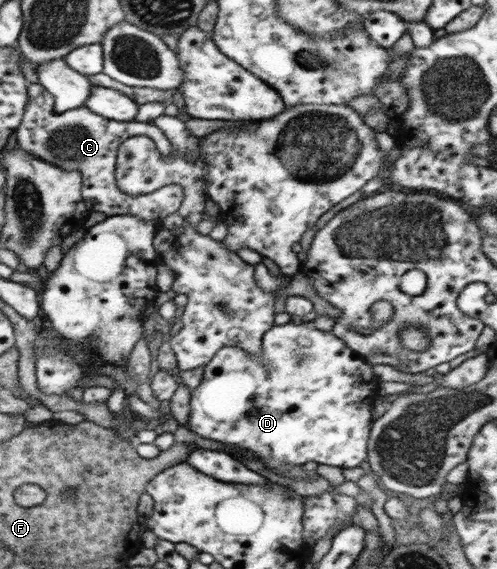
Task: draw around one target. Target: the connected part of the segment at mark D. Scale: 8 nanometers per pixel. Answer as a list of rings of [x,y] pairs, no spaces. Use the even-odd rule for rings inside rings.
[[[292,321],[288,324],[273,325],[262,335],[261,354],[247,354],[243,349],[237,347],[223,347],[219,349],[213,359],[204,367],[204,374],[201,383],[190,392],[190,419],[188,425],[189,430],[205,437],[205,439],[213,439],[223,444],[233,444],[251,451],[257,459],[261,459],[263,463],[267,463],[269,469],[273,473],[283,475],[286,467],[291,465],[302,466],[307,462],[325,463],[325,465],[333,465],[340,469],[351,469],[351,467],[359,467],[366,465],[366,459],[369,449],[369,436],[371,423],[371,401],[377,396],[380,384],[372,370],[371,365],[362,357],[359,357],[355,351],[351,350],[343,340],[339,339],[333,331],[321,331],[315,328],[311,323],[296,325]]]

